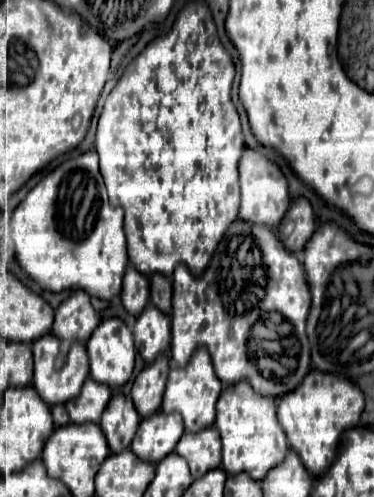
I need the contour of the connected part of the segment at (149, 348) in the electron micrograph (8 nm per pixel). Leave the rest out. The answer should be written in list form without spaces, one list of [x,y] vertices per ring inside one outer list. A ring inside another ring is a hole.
[[[144,307],[134,325],[134,343],[146,363],[170,347],[170,317],[166,317],[158,307]]]

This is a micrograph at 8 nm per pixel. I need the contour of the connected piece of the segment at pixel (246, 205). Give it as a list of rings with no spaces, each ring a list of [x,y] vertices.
[[[250,147],[244,149],[242,159],[238,163],[238,171],[240,171],[240,191],[242,191],[240,219],[276,227],[290,207],[288,181],[286,181],[284,173],[278,169],[278,165],[274,165],[272,161],[268,161],[264,155],[260,155],[258,151],[254,151]]]

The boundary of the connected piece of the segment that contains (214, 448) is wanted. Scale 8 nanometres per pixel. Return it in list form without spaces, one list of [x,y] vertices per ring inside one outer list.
[[[214,425],[208,427],[208,431],[200,431],[200,435],[188,435],[188,431],[184,431],[176,453],[188,461],[192,477],[198,479],[220,465],[220,433]]]

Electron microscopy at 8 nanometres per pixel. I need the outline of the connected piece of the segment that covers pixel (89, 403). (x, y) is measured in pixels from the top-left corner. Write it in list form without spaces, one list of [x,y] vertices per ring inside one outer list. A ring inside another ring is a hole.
[[[86,379],[84,387],[80,391],[80,395],[76,395],[76,399],[70,399],[66,403],[70,421],[74,423],[86,423],[86,421],[100,421],[102,411],[106,409],[108,401],[110,401],[110,387],[104,387],[104,383],[96,383],[94,379]]]

